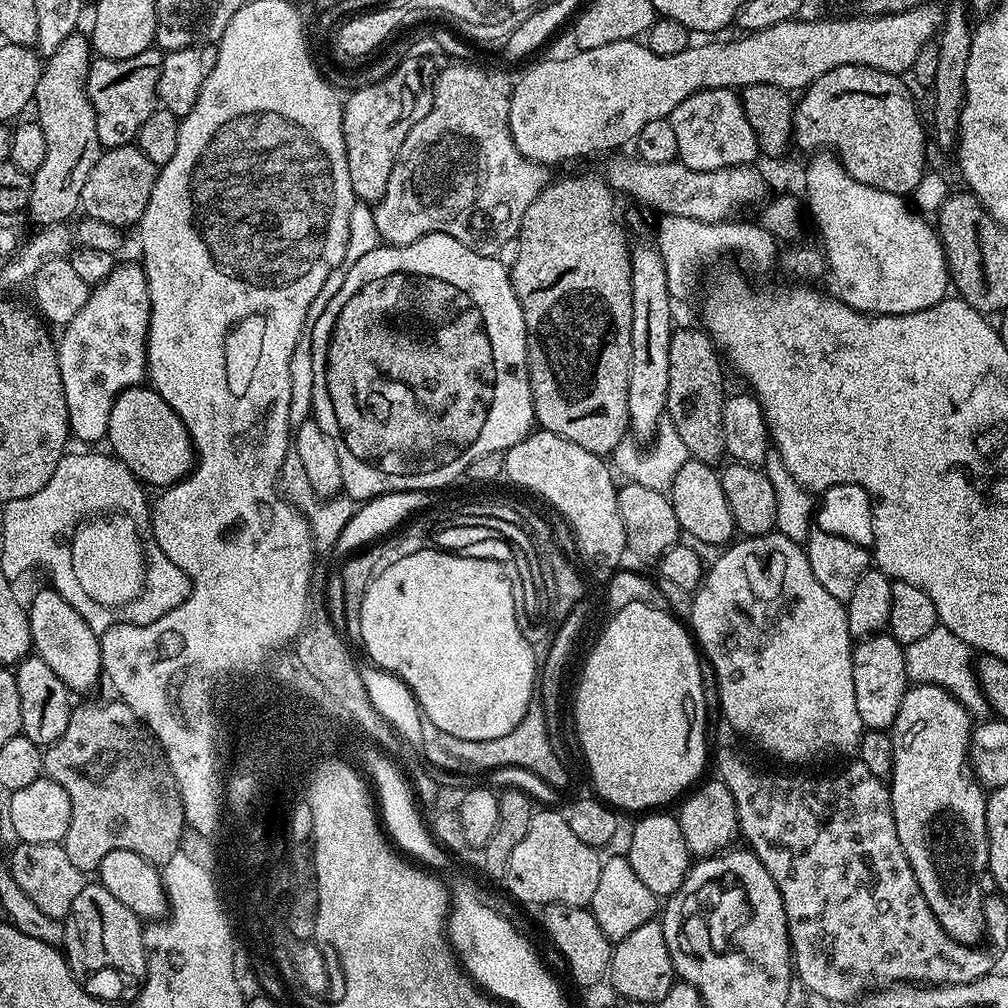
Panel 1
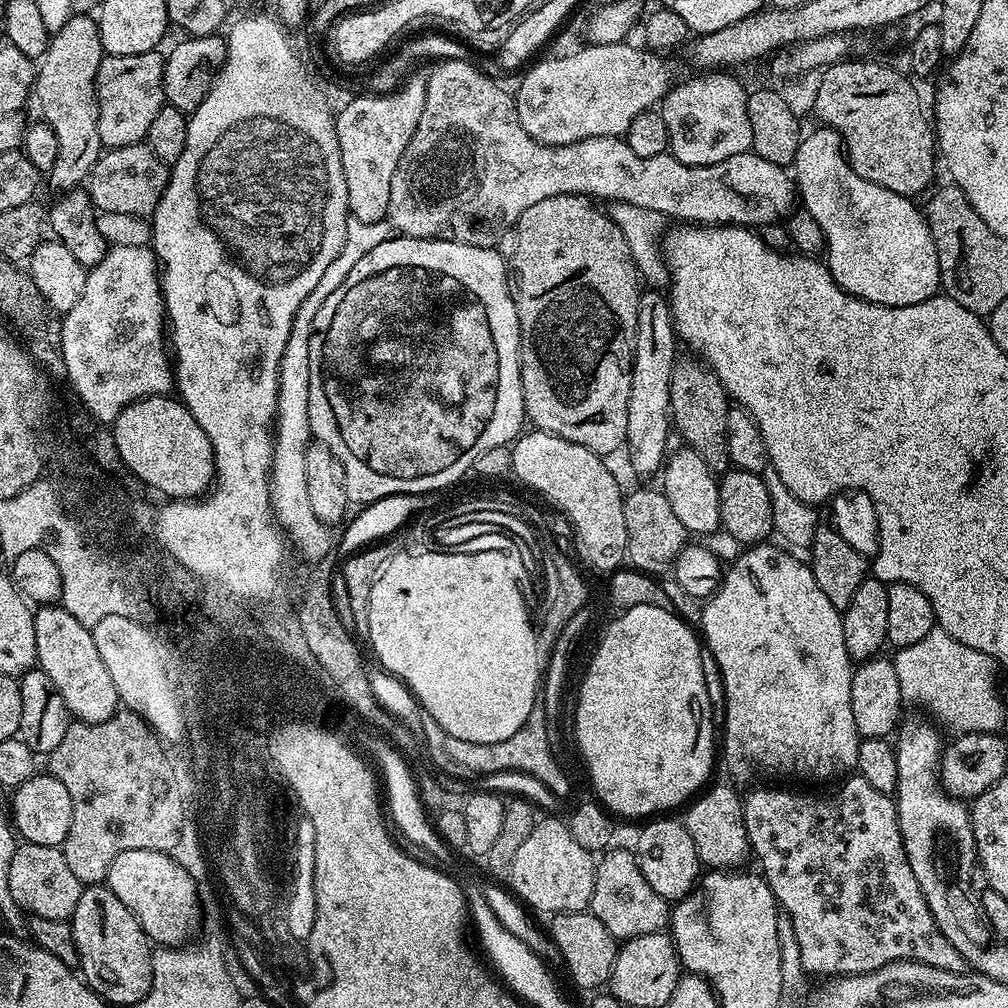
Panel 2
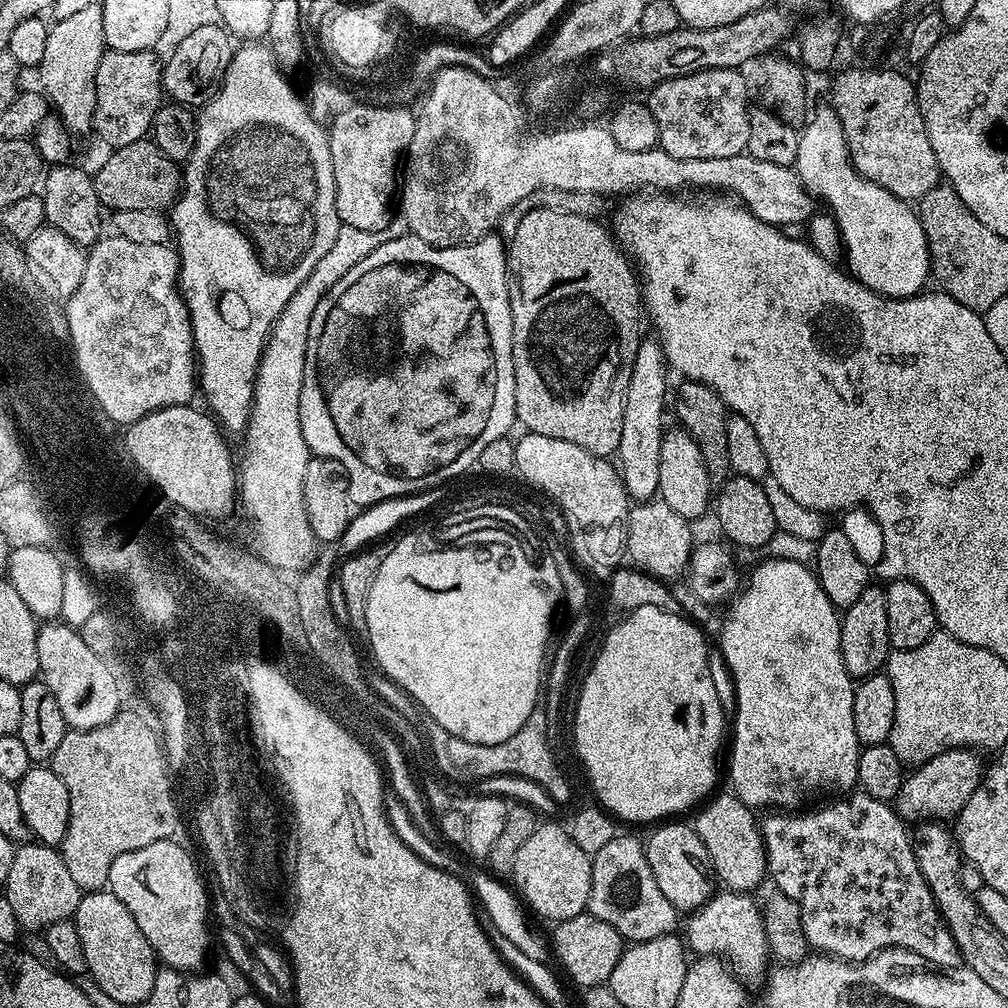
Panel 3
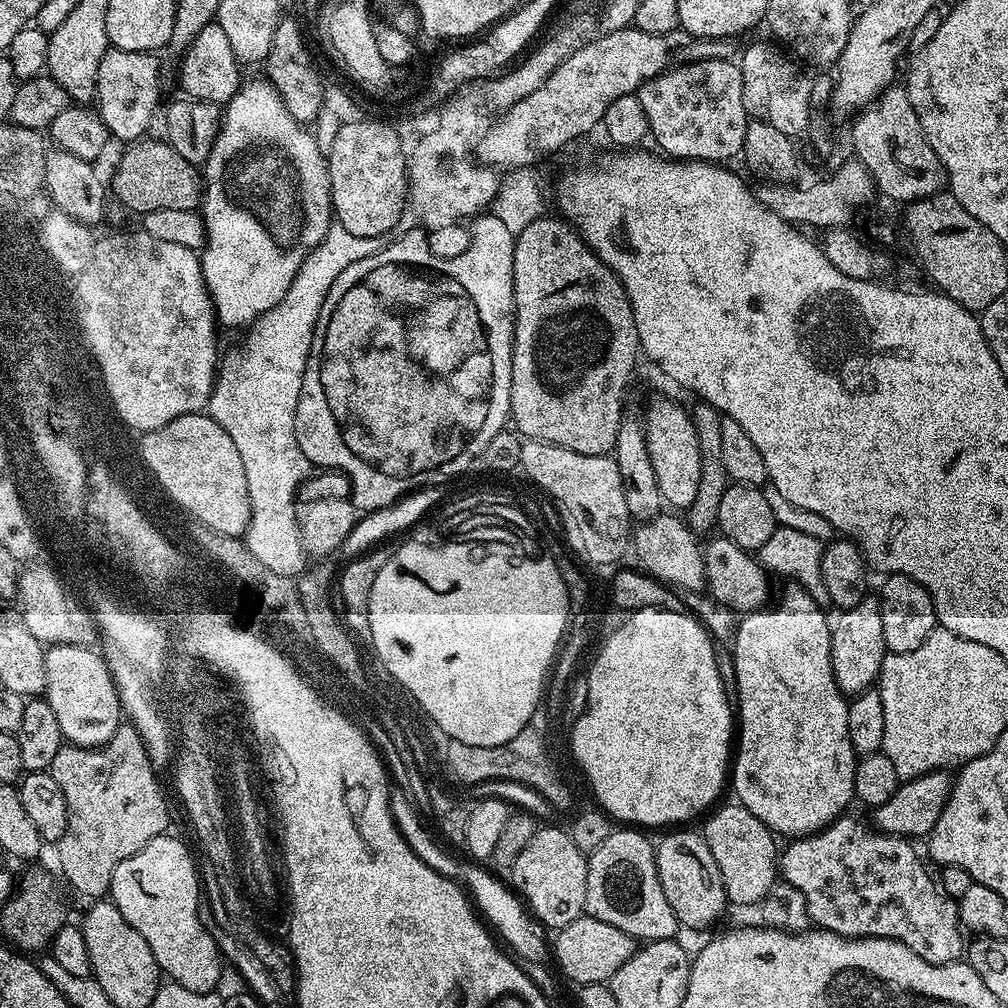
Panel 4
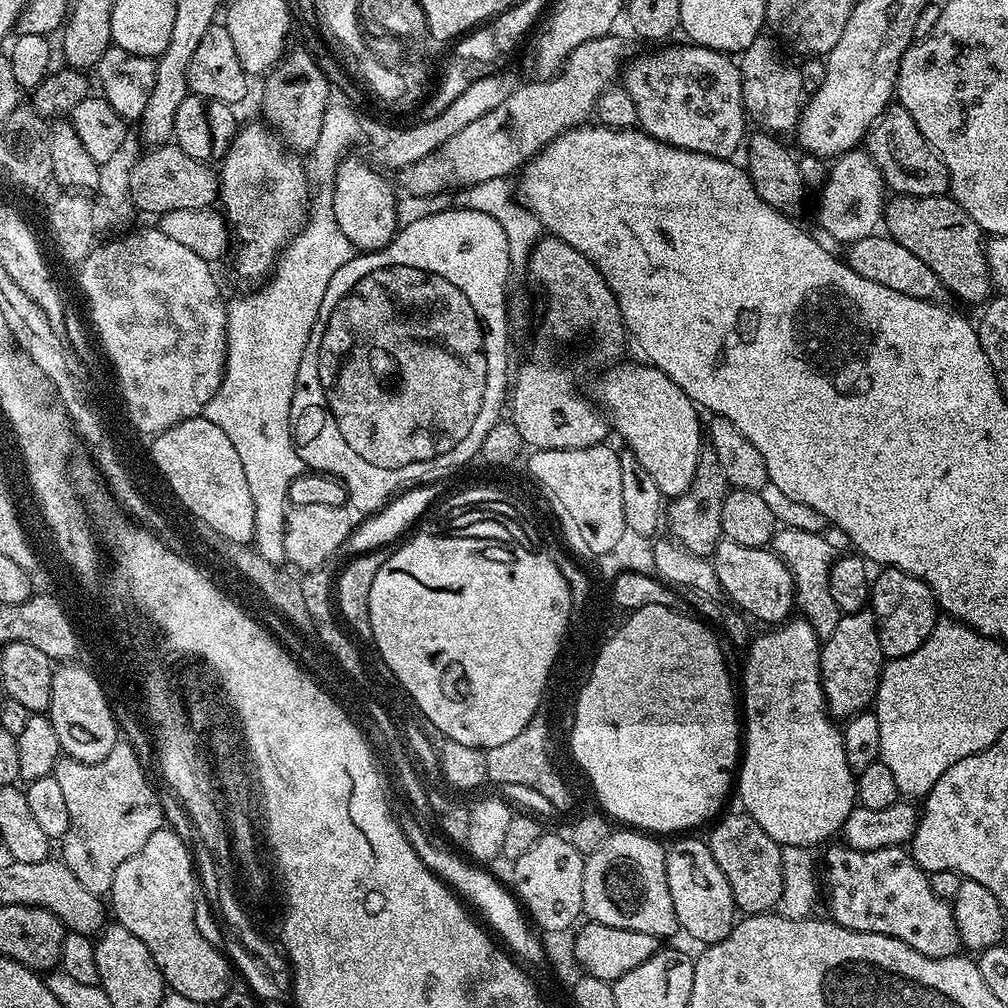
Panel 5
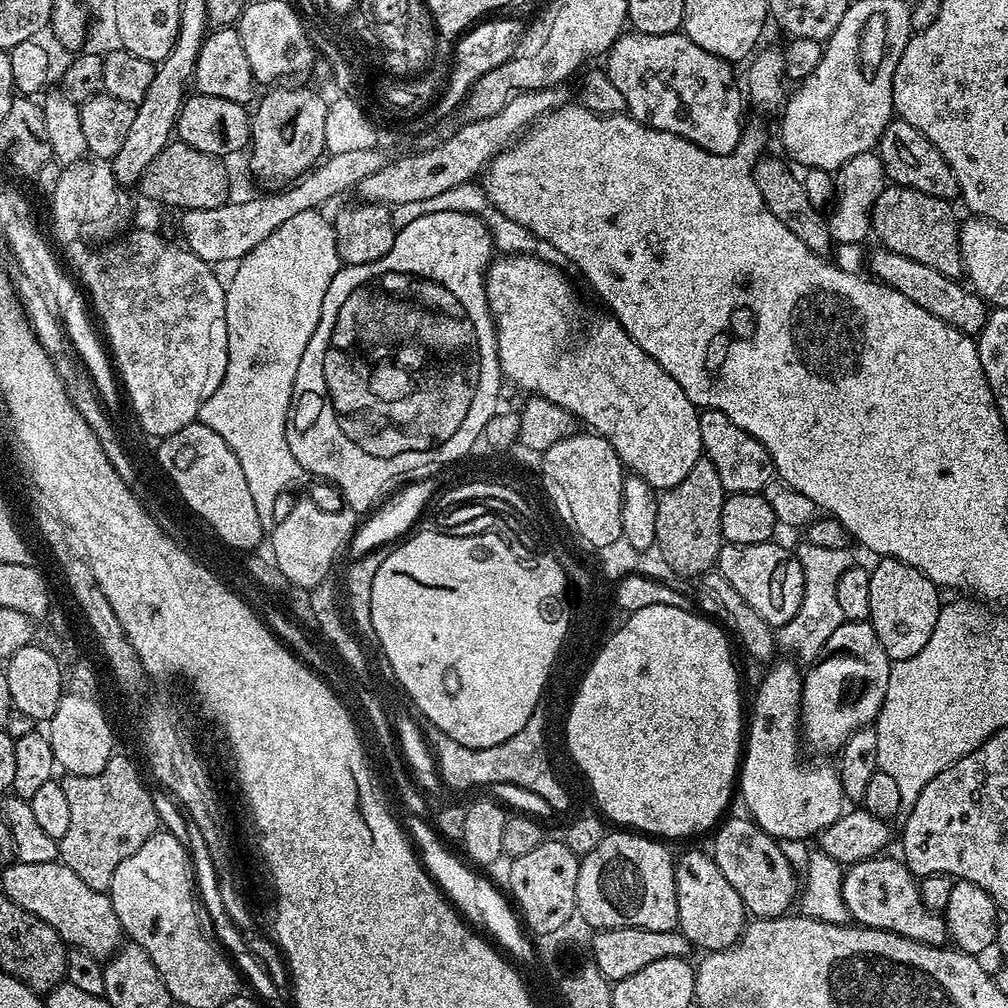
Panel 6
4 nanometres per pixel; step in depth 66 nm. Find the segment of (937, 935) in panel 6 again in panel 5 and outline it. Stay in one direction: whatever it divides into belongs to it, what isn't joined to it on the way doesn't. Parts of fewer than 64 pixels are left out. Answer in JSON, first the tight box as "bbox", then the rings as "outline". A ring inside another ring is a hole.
{"bbox":[880,851,962,960],"outline":[[[905,851],[902,858],[904,866],[894,866],[894,890],[890,890],[892,894],[886,894],[888,902],[880,910],[880,922],[886,922],[890,928],[881,930],[880,934],[896,937],[906,942],[911,949],[935,960],[957,955],[962,945],[956,926],[955,909],[949,901],[941,899],[932,890],[927,873],[913,861],[909,851]]]}

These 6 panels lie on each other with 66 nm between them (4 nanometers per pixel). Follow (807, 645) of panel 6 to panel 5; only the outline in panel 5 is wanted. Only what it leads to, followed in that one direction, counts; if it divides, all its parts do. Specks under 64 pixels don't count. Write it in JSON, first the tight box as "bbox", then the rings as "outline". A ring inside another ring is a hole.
{"bbox":[770,527,842,640],"outline":[[[781,527],[777,529],[770,545],[774,553],[782,557],[790,568],[795,603],[798,608],[802,608],[803,617],[810,622],[812,629],[822,640],[828,639],[834,632],[842,615],[830,593],[829,572],[836,553],[831,542],[824,537],[825,535],[817,532]]]}

